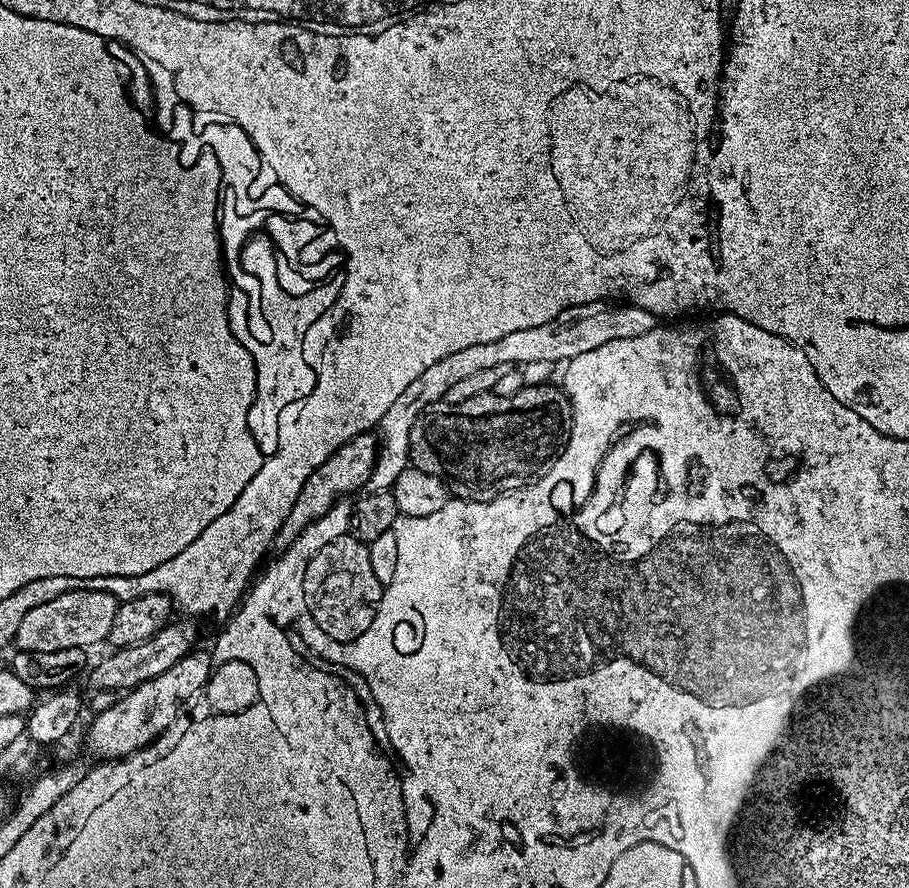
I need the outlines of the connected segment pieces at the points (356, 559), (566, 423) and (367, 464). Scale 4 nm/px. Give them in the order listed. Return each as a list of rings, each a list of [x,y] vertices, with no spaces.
[[[351,534],[334,538],[334,542],[329,542],[322,550],[318,550],[318,554],[314,554],[314,558],[310,558],[310,562],[302,569],[302,587],[306,610],[311,614],[312,620],[318,622],[329,639],[340,646],[359,641],[360,636],[366,634],[370,622],[374,622],[385,589],[385,585],[380,584],[374,574],[368,544]]]
[[[529,383],[509,396],[489,390],[479,392],[477,396],[467,396],[457,404],[431,404],[410,430],[408,458],[411,467],[445,481],[455,499],[486,502],[505,492],[517,492],[520,488],[537,484],[543,478],[546,466],[551,465],[567,444],[571,428],[572,404],[563,387]]]
[[[364,433],[355,436],[349,443],[344,443],[303,483],[290,514],[286,516],[286,521],[279,528],[279,534],[275,536],[273,549],[278,552],[288,549],[314,520],[320,520],[340,498],[349,497],[356,491],[359,493],[372,476],[377,457],[378,438],[375,433]]]

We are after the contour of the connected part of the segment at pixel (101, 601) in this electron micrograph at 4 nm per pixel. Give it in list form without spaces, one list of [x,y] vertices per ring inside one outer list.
[[[74,589],[68,593],[63,593],[56,598],[51,598],[50,602],[43,602],[42,606],[36,606],[27,612],[27,614],[22,618],[22,622],[18,625],[18,634],[14,641],[15,647],[22,652],[45,652],[46,650],[70,650],[71,648],[82,648],[88,650],[91,649],[91,644],[101,643],[103,645],[110,634],[110,626],[114,626],[117,607],[118,601],[116,596],[109,592],[103,592],[102,590]]]

